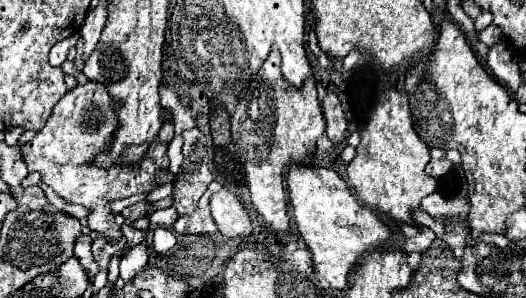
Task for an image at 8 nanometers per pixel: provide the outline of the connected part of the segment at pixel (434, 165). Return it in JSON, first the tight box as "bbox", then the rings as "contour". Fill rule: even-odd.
{"bbox":[426,160,452,180],"contour":[[[430,160],[428,166],[426,166],[426,174],[432,174],[432,178],[440,180],[442,176],[446,176],[452,168],[452,162],[448,160]]]}

